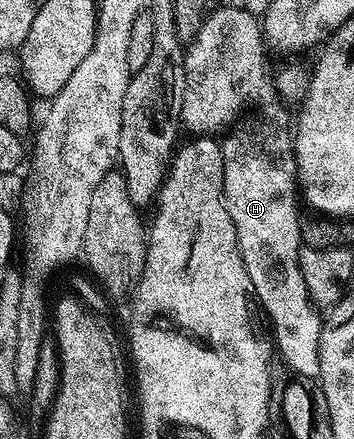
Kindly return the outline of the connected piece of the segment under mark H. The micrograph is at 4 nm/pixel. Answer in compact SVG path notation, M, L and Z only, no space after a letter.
M281 103L260 106L256 110L258 113L250 112L229 134L234 133L221 141L223 195L225 206L231 215L231 223L235 223L239 251L243 255L247 275L253 284L254 298L258 301L260 308L262 305L273 325L276 352L278 349L282 359L298 378L313 381L319 377L318 349L324 322L322 314L319 315L318 306L310 298L309 288L303 279L303 271L299 271L299 255L303 246L301 243L302 214L297 213L297 201L299 205L297 155L293 152L294 134L291 132L291 113L289 117L284 107L286 108Z

